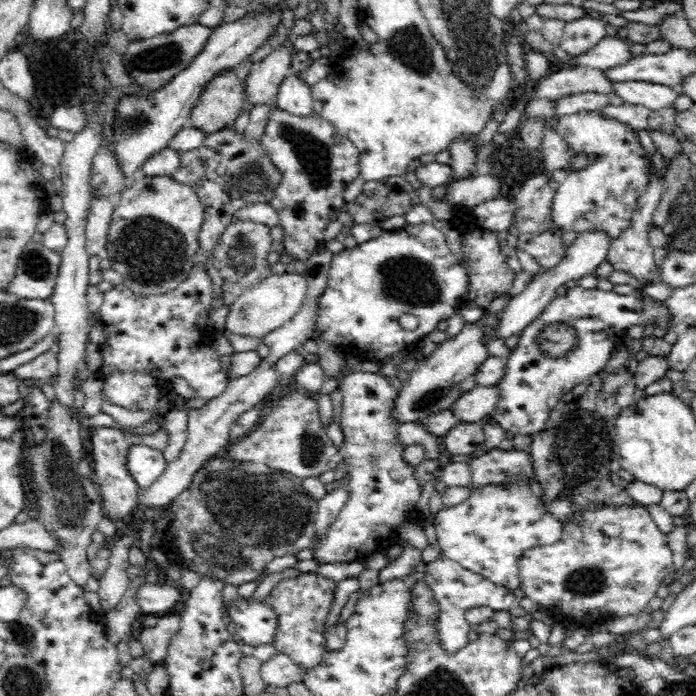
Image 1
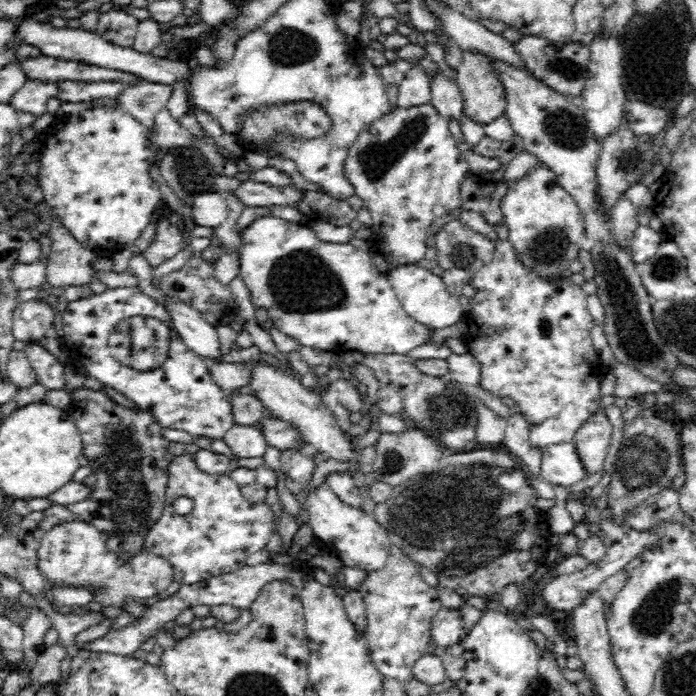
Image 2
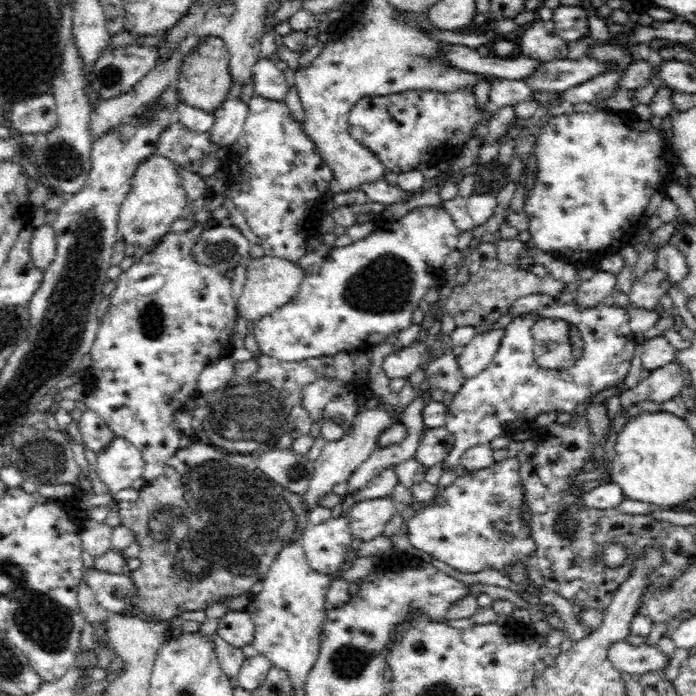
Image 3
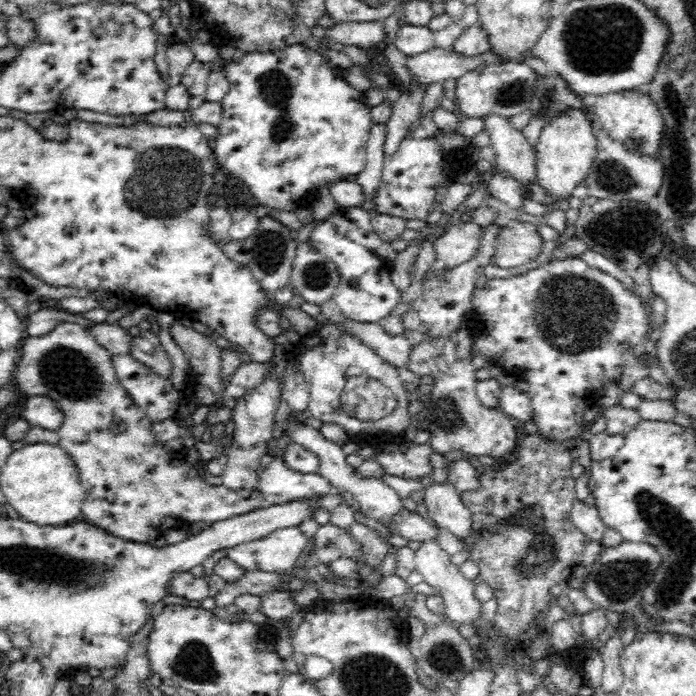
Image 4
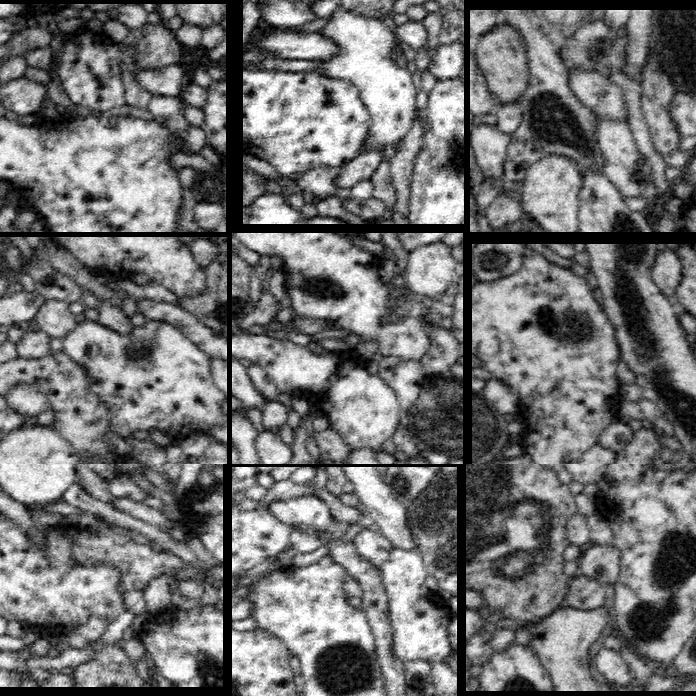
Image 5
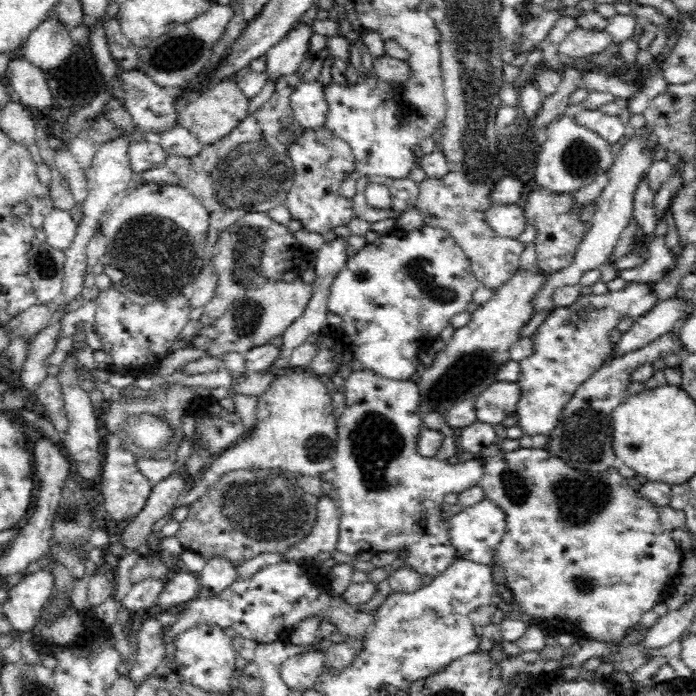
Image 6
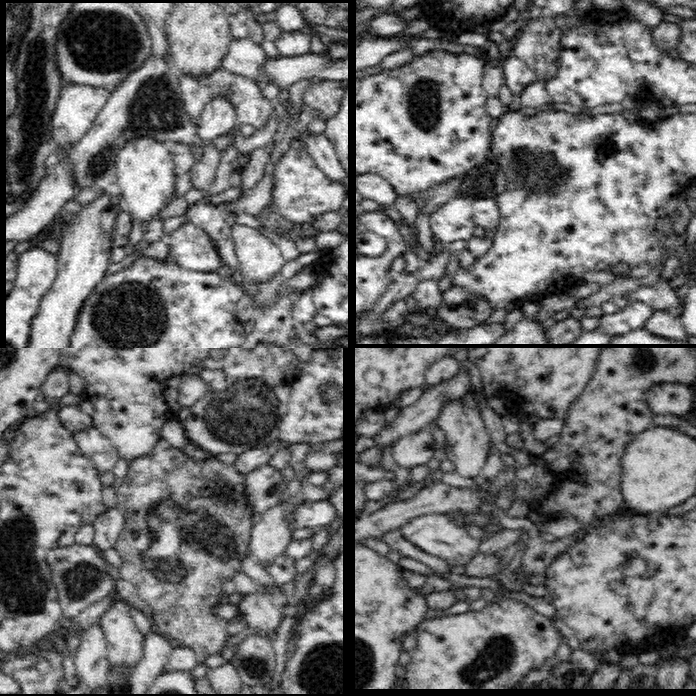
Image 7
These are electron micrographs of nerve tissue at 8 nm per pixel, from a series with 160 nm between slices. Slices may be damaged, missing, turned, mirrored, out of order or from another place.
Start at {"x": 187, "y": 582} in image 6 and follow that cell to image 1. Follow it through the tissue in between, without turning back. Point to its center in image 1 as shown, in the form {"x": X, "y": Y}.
{"x": 152, "y": 598}

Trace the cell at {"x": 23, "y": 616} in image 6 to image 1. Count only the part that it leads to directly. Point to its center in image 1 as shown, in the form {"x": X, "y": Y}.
{"x": 5, "y": 604}

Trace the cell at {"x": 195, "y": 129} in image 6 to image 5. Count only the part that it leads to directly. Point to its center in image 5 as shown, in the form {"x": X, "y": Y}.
{"x": 500, "y": 55}

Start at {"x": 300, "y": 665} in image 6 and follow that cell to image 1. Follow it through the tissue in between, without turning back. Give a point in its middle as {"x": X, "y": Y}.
{"x": 281, "y": 672}

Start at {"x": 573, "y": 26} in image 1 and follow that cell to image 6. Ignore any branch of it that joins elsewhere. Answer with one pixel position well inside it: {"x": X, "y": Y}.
{"x": 580, "y": 43}

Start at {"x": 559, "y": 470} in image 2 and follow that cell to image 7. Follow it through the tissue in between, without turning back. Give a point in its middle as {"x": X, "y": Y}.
{"x": 92, "y": 442}

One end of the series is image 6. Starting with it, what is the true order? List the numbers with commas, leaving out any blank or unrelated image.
6, 1, 2, 3, 5, 7, 4

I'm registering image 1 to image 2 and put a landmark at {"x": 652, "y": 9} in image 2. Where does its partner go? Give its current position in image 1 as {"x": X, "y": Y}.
{"x": 43, "y": 9}

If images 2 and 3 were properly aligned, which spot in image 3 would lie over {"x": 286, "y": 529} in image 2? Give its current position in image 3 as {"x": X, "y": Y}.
{"x": 409, "y": 529}

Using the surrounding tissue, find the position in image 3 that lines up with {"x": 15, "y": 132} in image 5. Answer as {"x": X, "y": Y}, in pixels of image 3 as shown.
{"x": 674, "y": 129}

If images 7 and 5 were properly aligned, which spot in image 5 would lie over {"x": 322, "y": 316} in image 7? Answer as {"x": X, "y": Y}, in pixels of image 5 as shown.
{"x": 377, "y": 314}

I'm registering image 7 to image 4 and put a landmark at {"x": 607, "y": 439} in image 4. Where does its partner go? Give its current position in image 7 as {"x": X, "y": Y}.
{"x": 83, "y": 436}

